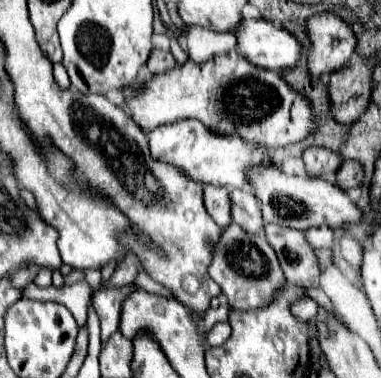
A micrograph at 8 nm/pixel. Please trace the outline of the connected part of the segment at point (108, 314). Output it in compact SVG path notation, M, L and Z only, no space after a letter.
M136 283L122 285L122 287L104 287L94 293L94 309L100 317L102 325L102 341L106 341L112 333L118 331L118 321L122 313L122 303L130 297L132 291L138 291Z

